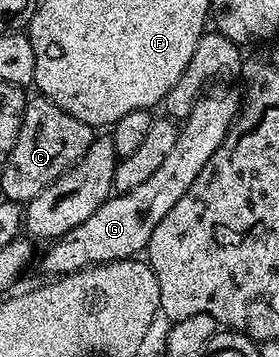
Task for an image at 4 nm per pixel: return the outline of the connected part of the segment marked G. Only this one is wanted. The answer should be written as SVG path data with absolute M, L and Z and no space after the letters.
M216 84L204 91L187 118L183 119L178 140L174 140L174 149L147 180L130 192L107 198L94 216L82 220L78 228L66 232L49 245L52 247L44 258L44 270L48 276L73 274L75 270L85 270L88 266L117 262L139 255L147 247L162 216L166 216L182 196L186 196L186 188L198 180L198 172L206 168L206 160L218 152L222 140L226 140L228 127L240 112L241 99L228 98L228 90L224 86L227 85Z

